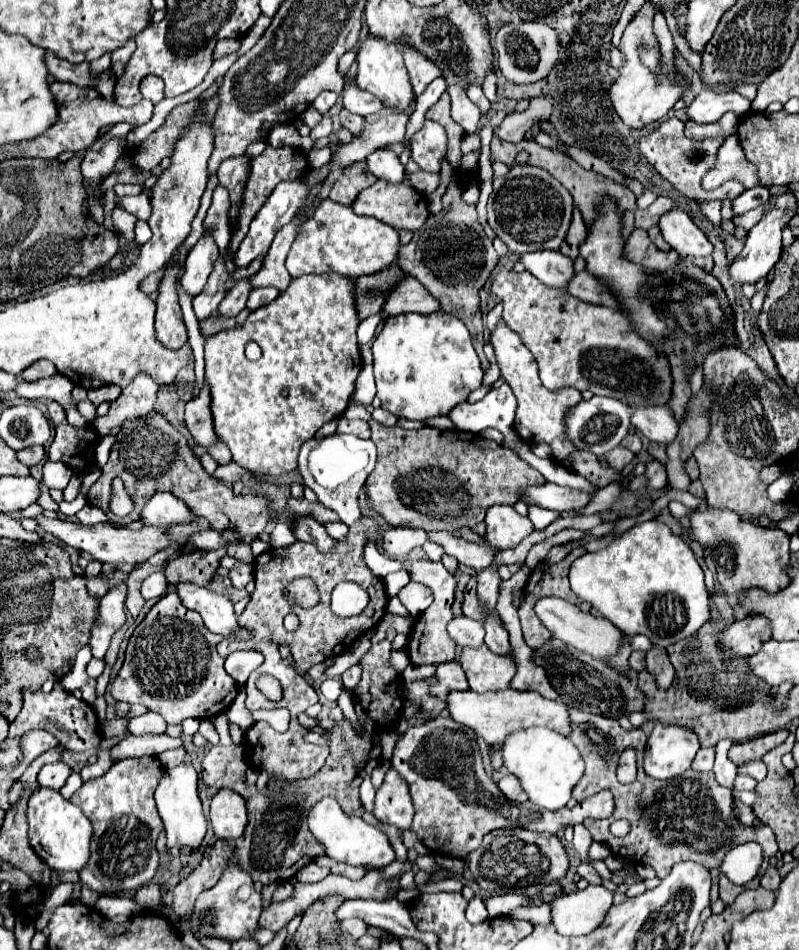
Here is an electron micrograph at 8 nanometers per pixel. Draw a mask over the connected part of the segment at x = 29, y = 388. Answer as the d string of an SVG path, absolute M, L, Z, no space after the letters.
M57 373L49 379L41 379L41 381L33 381L33 383L23 383L15 389L15 393L23 399L37 399L37 397L45 397L45 399L51 399L55 403L59 403L65 413L67 413L67 421L69 425L81 429L81 427L87 427L87 419L77 411L77 403L71 395L71 389L73 389L73 383Z

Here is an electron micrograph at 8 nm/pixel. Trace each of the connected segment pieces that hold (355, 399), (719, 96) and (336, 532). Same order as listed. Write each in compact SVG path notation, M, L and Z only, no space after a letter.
M363 365L359 379L355 381L355 395L351 397L349 405L355 403L363 403L363 405L371 405L375 397L375 381L373 381L373 367L371 365Z
M703 89L693 103L687 107L689 121L695 123L713 123L717 121L725 111L733 111L737 115L749 111L751 101L735 91L731 93L715 93L711 89Z
M327 523L325 525L325 529L327 529L327 533L333 537L333 539L337 539L337 541L343 541L345 537L347 537L347 531L349 531L349 527L345 525L345 523Z

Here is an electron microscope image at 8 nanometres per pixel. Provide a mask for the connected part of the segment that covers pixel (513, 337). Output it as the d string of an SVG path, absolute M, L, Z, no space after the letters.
M499 323L499 327L491 333L491 345L495 347L495 355L497 355L497 363L501 367L501 377L511 385L519 407L517 407L517 417L515 417L515 429L517 433L523 437L525 443L535 443L535 441L545 441L551 447L551 455L553 461L559 465L565 465L567 469L571 469L571 459L569 455L577 451L577 447L567 439L567 427L565 427L565 417L567 411L571 407L575 407L575 403L579 403L583 397L577 389L563 389L559 393L553 393L549 389L545 389L541 385L539 379L539 369L537 369L537 361L533 359L531 351L523 345L521 337L511 331L505 323Z

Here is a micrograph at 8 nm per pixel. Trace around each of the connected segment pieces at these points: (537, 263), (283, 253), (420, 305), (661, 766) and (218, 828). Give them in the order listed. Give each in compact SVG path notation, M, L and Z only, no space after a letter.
M535 251L535 253L525 253L519 259L525 269L529 269L537 279L541 279L545 285L563 289L571 281L573 271L573 259L563 255L561 251Z
M301 211L301 213L295 215L295 219L287 227L283 227L275 235L273 245L271 245L269 253L265 255L267 259L263 261L261 271L251 277L253 287L269 287L271 285L271 287L277 287L279 291L287 289L287 285L291 281L291 275L289 275L287 267L285 267L285 257L287 257L287 251L289 251L289 247L291 247L291 243L295 239L295 235L297 235L297 229L299 229L299 225L303 221L305 221L305 215Z
M415 277L403 279L395 287L395 291L391 291L391 295L387 297L387 303L383 305L383 311L387 315L401 315L401 313L411 313L411 311L429 315L439 309L441 309L439 301L431 297L427 289Z
M633 711L629 715L629 721L633 727L643 727L643 723L653 721L653 731L647 737L647 745L645 745L645 761L643 761L643 769L649 777L659 780L672 780L675 777L681 776L689 767L691 761L695 757L695 753L699 751L699 739L697 735L681 725L663 725L659 719L651 719L647 717L645 711Z
M221 789L211 801L211 827L219 839L237 839L247 827L245 799L231 791Z

